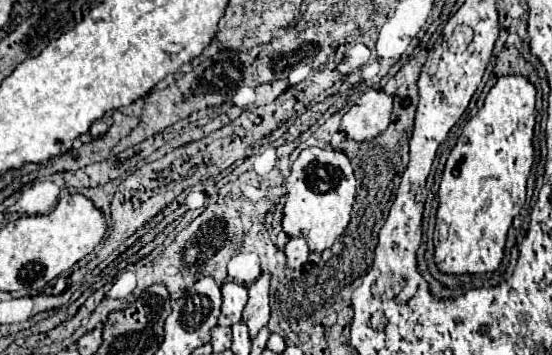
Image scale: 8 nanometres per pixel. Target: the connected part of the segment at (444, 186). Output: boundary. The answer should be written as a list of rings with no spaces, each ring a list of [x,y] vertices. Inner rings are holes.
[[[503,76],[489,90],[483,108],[465,124],[459,140],[447,156],[439,186],[439,208],[433,232],[433,260],[443,274],[495,272],[503,260],[507,232],[513,216],[525,204],[525,182],[533,164],[535,86],[523,76]]]

